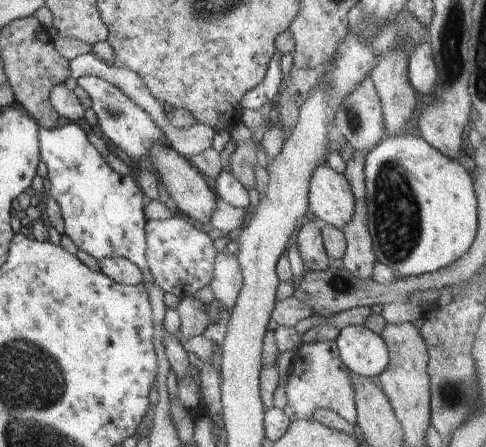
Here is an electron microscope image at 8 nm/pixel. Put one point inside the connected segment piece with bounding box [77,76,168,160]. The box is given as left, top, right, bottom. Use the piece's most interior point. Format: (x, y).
(127, 126)

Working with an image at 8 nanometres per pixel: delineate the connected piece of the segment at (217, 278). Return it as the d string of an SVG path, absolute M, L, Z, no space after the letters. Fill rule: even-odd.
M224 249L216 253L214 262L214 280L210 282L210 290L215 299L220 300L229 310L234 308L243 285L243 276L236 254Z

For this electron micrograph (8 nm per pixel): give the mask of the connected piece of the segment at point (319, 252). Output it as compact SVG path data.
M309 221L304 225L299 225L293 241L300 251L302 262L304 262L303 268L306 272L330 268L323 238L314 222Z

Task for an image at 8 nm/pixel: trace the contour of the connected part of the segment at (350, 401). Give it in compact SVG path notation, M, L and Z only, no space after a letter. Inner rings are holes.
M336 341L303 343L292 359L292 370L287 382L288 404L284 414L291 422L310 420L318 409L334 411L350 424L357 424L357 408L354 400L354 384L349 368L342 362Z

